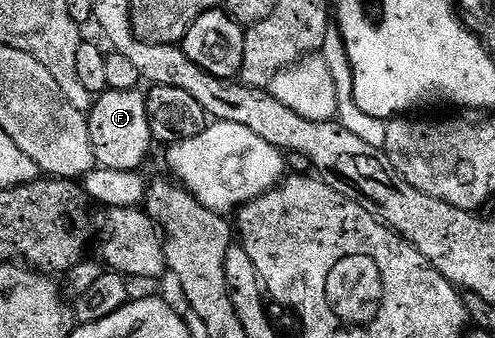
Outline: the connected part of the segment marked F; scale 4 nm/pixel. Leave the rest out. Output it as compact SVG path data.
M140 88L131 91L108 90L96 98L93 108L87 114L89 134L91 135L91 147L97 160L97 165L111 171L137 171L141 164L149 157L149 148L155 145L151 135L151 127L147 123L147 103L145 93Z

